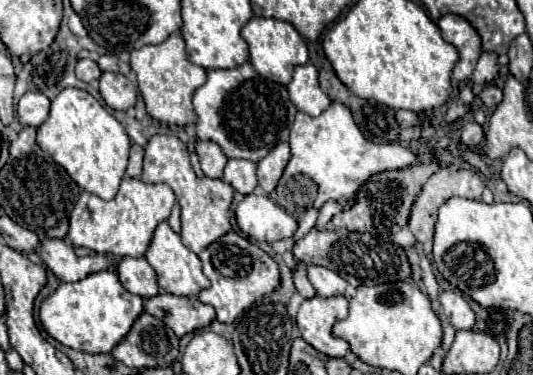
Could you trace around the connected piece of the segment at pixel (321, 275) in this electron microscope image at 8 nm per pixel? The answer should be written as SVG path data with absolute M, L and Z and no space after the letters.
M308 266L308 280L316 288L318 296L336 296L348 292L348 284L340 280L338 272L322 266Z

